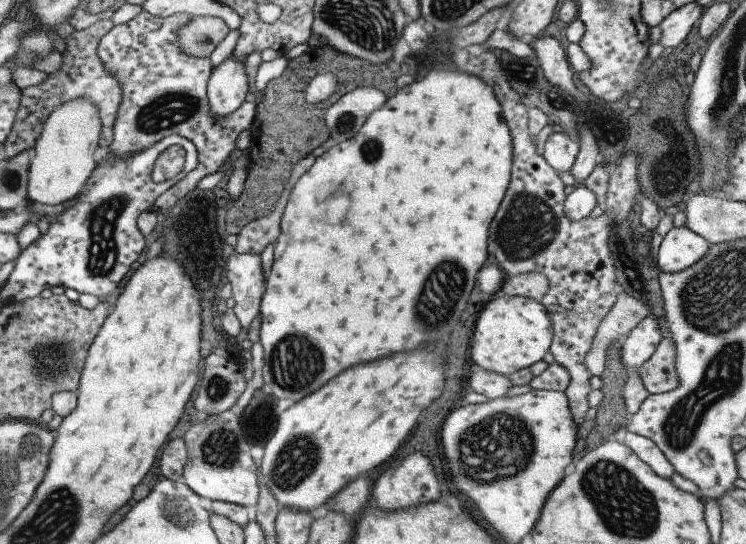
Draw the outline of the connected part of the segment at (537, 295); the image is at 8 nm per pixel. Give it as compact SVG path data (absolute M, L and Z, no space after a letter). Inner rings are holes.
M539 271L507 277L501 293L508 296L526 297L542 302L550 290L550 280Z

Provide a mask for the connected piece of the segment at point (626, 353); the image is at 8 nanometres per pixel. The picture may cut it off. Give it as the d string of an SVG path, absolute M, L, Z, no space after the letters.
M649 314L626 338L622 346L622 362L628 371L641 369L664 340L659 321L657 317Z

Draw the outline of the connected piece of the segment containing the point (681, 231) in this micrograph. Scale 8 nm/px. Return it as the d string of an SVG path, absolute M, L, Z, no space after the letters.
M673 227L660 245L656 264L663 273L679 273L695 265L710 246L690 227Z

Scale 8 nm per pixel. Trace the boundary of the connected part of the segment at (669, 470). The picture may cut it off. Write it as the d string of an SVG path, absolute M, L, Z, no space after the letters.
M625 431L619 436L622 441L634 450L646 464L649 464L659 476L670 480L671 476L676 473L673 464L667 460L663 450L657 444L645 436Z

